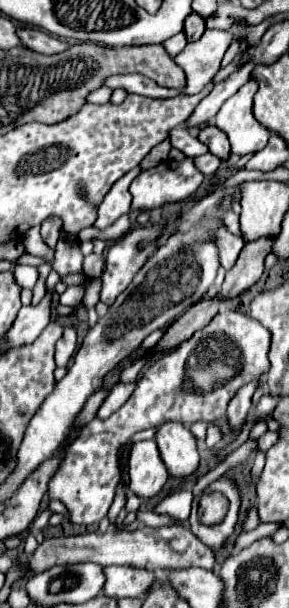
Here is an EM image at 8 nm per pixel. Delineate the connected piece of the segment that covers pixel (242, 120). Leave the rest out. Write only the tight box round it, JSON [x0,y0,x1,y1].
[213,79,271,155]

